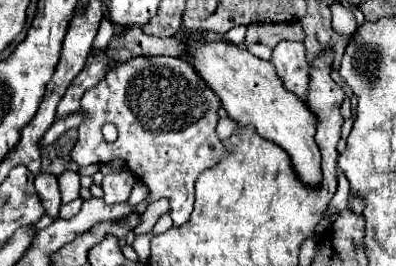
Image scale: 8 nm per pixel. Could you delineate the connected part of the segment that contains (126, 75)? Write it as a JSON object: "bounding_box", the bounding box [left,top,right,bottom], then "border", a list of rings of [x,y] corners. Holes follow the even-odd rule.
{"bounding_box":[71,57,225,227],"border":[[[133,57],[133,59],[125,61],[125,63],[117,63],[117,65],[105,75],[105,79],[99,81],[97,87],[89,89],[89,91],[83,95],[81,109],[85,109],[85,113],[89,113],[89,117],[93,117],[93,121],[85,121],[85,125],[79,127],[79,137],[77,137],[77,141],[75,141],[75,147],[73,147],[73,151],[71,151],[71,157],[73,157],[73,161],[75,161],[77,165],[81,165],[81,167],[91,165],[91,163],[101,165],[101,163],[109,163],[109,161],[113,161],[113,159],[125,161],[127,167],[129,167],[129,171],[131,171],[141,183],[145,183],[145,185],[149,187],[149,191],[151,191],[151,201],[155,201],[155,199],[159,199],[159,197],[167,197],[167,199],[169,199],[173,225],[179,227],[179,225],[187,223],[189,217],[191,217],[191,211],[193,211],[193,185],[195,185],[199,173],[203,173],[205,169],[217,165],[217,163],[221,161],[221,157],[225,157],[225,145],[223,145],[223,141],[221,141],[221,139],[217,137],[217,133],[215,133],[215,127],[217,127],[217,121],[219,121],[219,115],[217,115],[219,107],[221,107],[221,99],[217,97],[215,91],[211,91],[211,89],[207,87],[207,83],[201,79],[201,75],[195,71],[195,67],[189,65],[189,61],[179,59],[179,67],[177,67],[177,61],[175,61],[173,57]],[[103,123],[113,123],[113,125],[117,127],[119,137],[117,137],[113,143],[107,143],[107,141],[103,139],[103,135],[101,135],[101,125],[103,125]]]}

